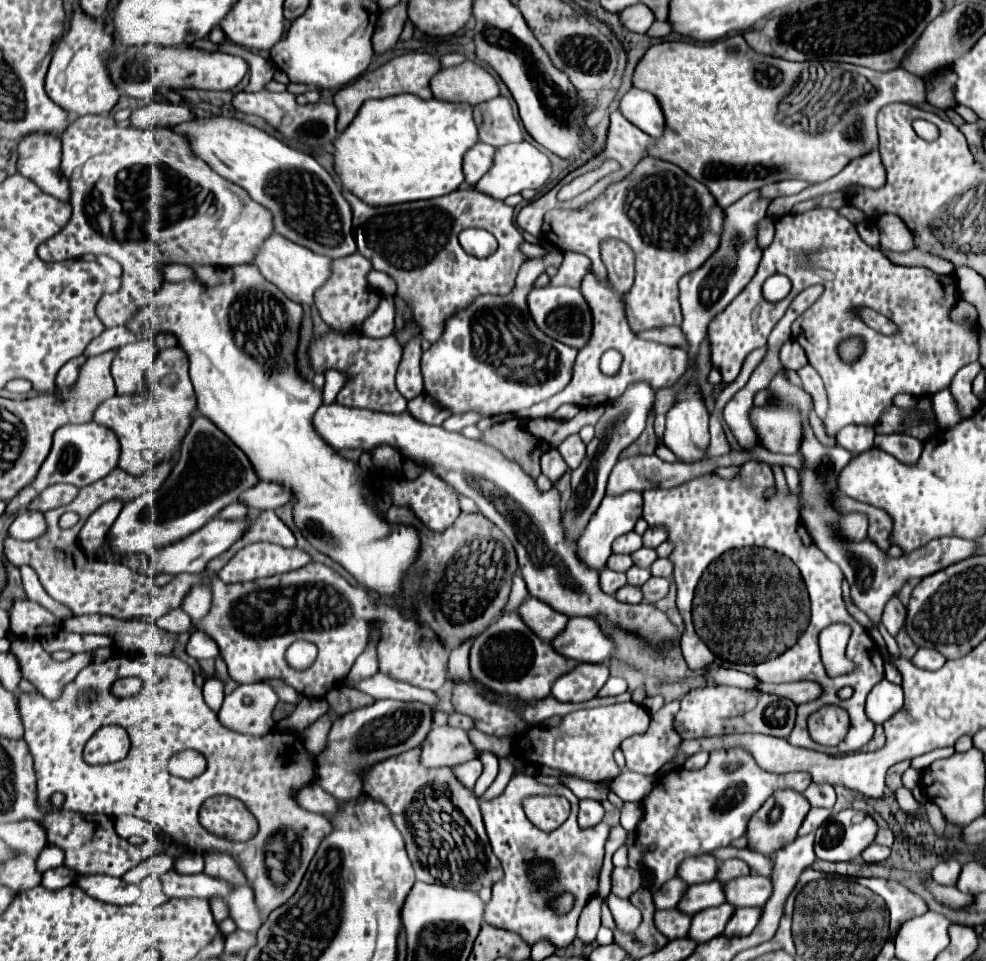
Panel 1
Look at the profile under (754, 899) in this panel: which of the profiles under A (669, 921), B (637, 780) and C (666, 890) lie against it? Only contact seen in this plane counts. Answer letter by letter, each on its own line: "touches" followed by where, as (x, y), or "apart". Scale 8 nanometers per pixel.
A: apart
B: apart
C: apart

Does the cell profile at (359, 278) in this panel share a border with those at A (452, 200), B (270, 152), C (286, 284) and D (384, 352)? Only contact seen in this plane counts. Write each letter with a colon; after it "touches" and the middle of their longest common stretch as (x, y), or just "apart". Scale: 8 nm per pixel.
A: touches (367, 258)
B: touches (345, 255)
C: touches (324, 283)
D: touches (345, 331)

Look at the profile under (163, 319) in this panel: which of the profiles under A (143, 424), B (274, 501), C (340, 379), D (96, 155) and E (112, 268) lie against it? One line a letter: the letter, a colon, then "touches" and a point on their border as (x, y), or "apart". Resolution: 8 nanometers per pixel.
A: touches (189, 376)
B: touches (283, 484)
C: touches (323, 396)
D: touches (241, 264)
E: apart

